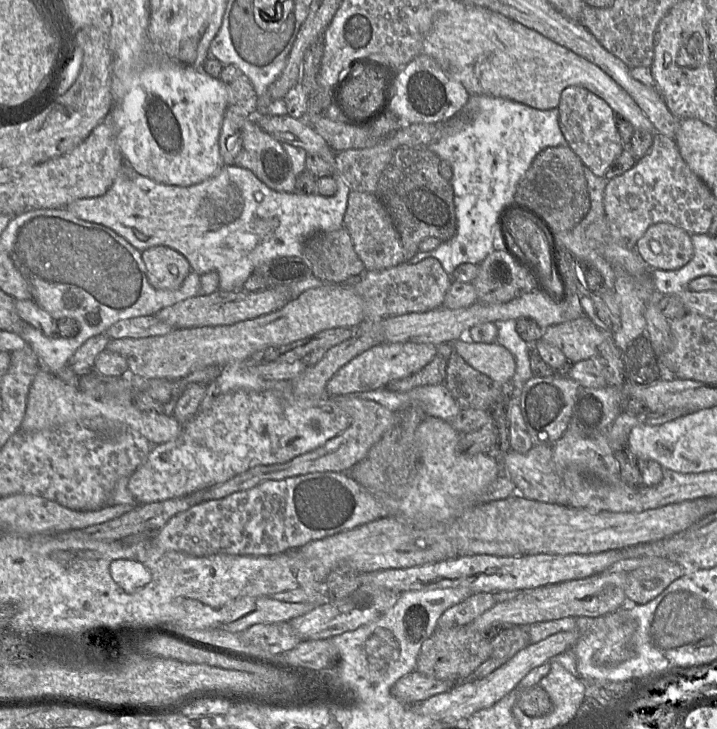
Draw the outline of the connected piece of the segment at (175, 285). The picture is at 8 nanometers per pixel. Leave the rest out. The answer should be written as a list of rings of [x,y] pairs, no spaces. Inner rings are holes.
[[[164,245],[142,251],[150,283],[163,290],[178,289],[192,271],[189,261],[177,250]]]

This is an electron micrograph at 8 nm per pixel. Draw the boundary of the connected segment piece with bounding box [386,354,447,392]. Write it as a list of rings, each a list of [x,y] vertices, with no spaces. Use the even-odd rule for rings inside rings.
[[[436,354],[434,358],[419,371],[389,382],[386,387],[393,391],[408,392],[420,386],[440,384],[446,376],[447,360]]]

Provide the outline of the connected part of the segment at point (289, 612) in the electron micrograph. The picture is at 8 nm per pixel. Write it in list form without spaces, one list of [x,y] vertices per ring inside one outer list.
[[[267,596],[258,597],[255,603],[255,609],[252,612],[231,623],[213,629],[224,629],[231,633],[240,633],[256,624],[289,622],[317,607],[308,602],[290,603]]]

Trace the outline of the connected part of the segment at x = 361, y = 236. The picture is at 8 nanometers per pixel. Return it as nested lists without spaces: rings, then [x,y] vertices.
[[[351,190],[344,215],[344,227],[351,236],[355,252],[362,261],[365,272],[385,270],[404,262],[400,234],[374,192]]]

